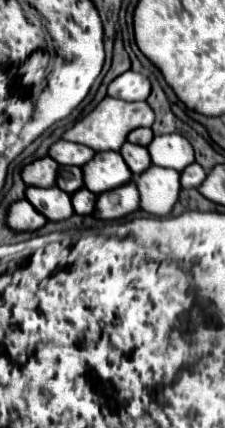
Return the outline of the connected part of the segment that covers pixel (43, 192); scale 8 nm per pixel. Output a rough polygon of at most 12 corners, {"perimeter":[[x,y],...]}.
{"perimeter":[[28,187],[26,199],[50,221],[74,215],[62,189]]}

